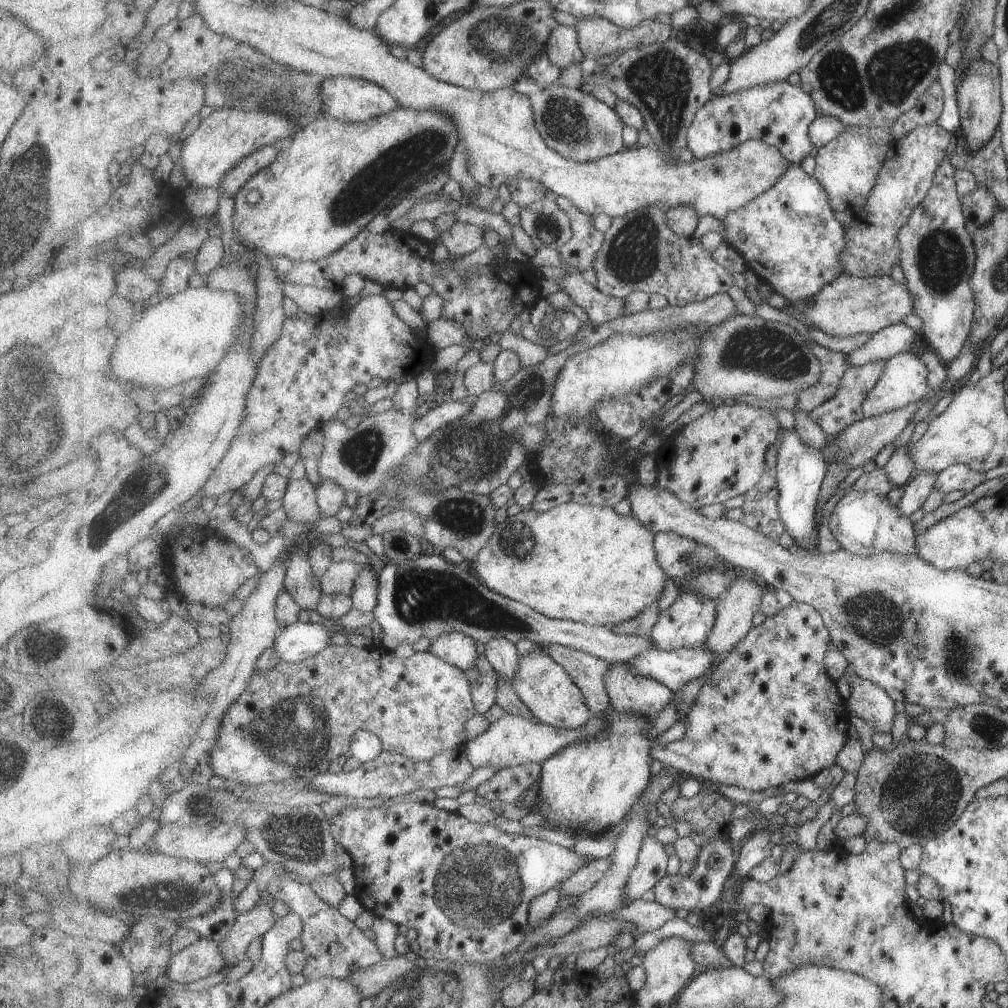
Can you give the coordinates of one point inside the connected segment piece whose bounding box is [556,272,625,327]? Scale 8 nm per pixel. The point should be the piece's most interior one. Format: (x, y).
(600, 308)

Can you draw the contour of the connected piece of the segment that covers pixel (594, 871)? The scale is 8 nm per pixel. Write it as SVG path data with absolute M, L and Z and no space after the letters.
M613 857L593 859L588 865L579 869L562 884L562 898L565 895L581 897L591 890L611 870Z

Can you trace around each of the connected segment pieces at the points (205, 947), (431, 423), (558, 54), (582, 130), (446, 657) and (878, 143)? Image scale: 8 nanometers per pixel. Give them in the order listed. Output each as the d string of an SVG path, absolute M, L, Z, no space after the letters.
M202 938L199 942L172 955L166 972L169 980L182 983L203 981L208 984L224 974L228 960L218 942Z
M445 401L439 406L429 409L424 416L415 422L415 436L419 440L427 442L439 429L444 429L459 418L465 418L467 414L471 414L471 410L473 410L473 404L461 401Z
M557 26L557 30L551 34L547 44L547 52L553 64L563 68L569 68L571 64L584 60L585 54L580 45L577 28L571 26Z
M523 74L513 84L514 92L530 96L533 100L536 125L545 142L566 159L580 163L596 161L617 154L627 148L624 141L626 122L615 108L597 100L581 89L553 84L540 90L536 81Z
M453 631L442 634L425 646L435 653L443 662L449 663L466 671L475 666L479 654L477 654L477 642L474 638Z
M867 126L846 127L837 138L819 148L816 154L815 175L830 196L830 205L837 212L847 212L856 218L869 204L868 196L877 184L885 151L888 149L891 130Z

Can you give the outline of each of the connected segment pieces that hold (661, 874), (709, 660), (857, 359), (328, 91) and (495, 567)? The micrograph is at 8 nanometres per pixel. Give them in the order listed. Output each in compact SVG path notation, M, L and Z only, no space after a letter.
M647 837L640 852L638 865L630 874L630 880L627 881L627 905L643 898L645 892L649 892L668 875L667 862L669 862L669 854L665 852L664 844L655 838Z
M705 647L661 650L651 648L634 658L632 669L640 675L666 684L674 692L703 677L716 661L716 654Z
M899 322L883 327L859 348L847 355L851 367L862 367L867 363L887 360L897 353L911 349L919 331Z
M345 76L327 78L323 82L322 96L326 107L324 116L338 118L341 122L348 123L369 122L373 118L387 116L402 106L385 88L361 78L347 78Z
M563 503L561 506L552 508L545 512L531 509L528 512L520 512L515 516L507 518L495 529L494 536L487 543L485 549L479 553L472 566L479 578L495 592L507 598L529 605L533 610L544 614L552 619L572 620L585 623L594 627L610 627L619 623L627 622L641 614L651 603L659 600L659 596L665 592L665 582L669 579L666 571L659 564L658 553L654 546L655 532L649 530L643 523L639 522L633 514L619 515L613 507L601 505L586 505L583 503Z

